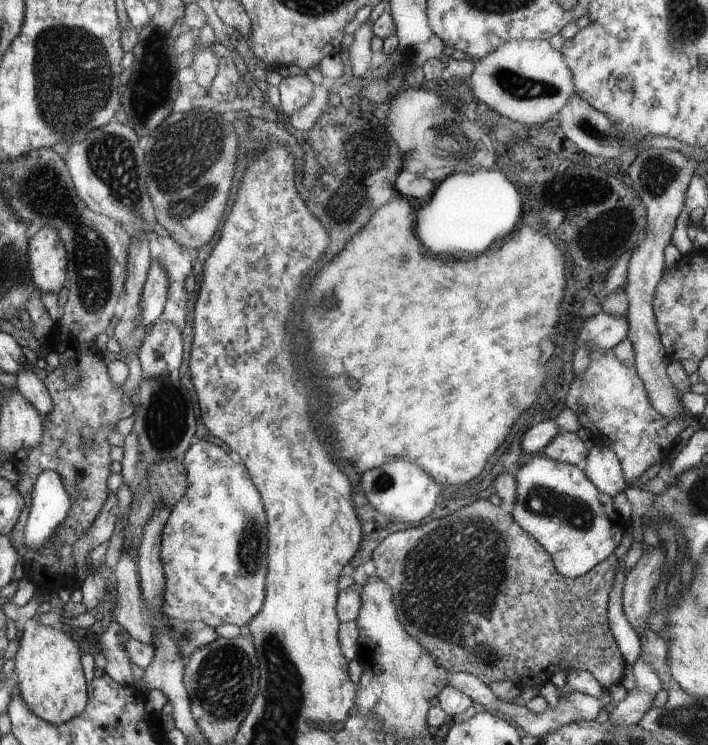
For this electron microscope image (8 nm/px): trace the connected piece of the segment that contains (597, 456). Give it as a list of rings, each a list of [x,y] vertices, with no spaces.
[[[606,446],[592,447],[582,469],[597,488],[607,495],[616,496],[627,487],[618,457]]]

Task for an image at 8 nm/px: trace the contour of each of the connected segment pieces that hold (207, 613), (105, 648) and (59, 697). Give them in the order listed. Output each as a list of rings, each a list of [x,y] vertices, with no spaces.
[[[195,440],[188,447],[188,450],[184,453],[181,461],[188,469],[188,490],[185,495],[178,500],[178,503],[172,506],[172,510],[166,524],[163,528],[163,534],[161,535],[162,541],[160,542],[160,560],[163,560],[164,569],[164,582],[166,582],[166,594],[164,594],[164,608],[162,612],[168,619],[176,618],[178,620],[202,620],[206,622],[208,626],[216,628],[222,624],[233,624],[237,627],[242,627],[245,624],[252,622],[258,614],[260,614],[262,607],[265,604],[265,586],[266,586],[266,512],[264,512],[264,504],[260,502],[260,494],[256,490],[256,486],[252,484],[246,468],[238,462],[234,462],[226,450],[217,445],[208,442],[206,440]]]
[[[112,620],[108,629],[102,633],[102,655],[107,661],[104,672],[112,680],[132,686],[133,674],[128,653],[121,641],[123,628],[116,621]]]
[[[35,619],[20,623],[19,648],[16,651],[14,674],[22,700],[42,720],[58,726],[81,714],[86,704],[86,678],[82,672],[82,652],[72,635],[55,626],[44,626]]]

